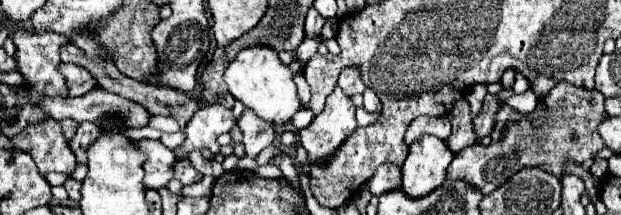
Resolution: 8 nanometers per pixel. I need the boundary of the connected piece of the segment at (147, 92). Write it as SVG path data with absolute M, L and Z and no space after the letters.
M64 45L62 49L60 49L60 59L62 61L72 61L72 63L78 63L78 65L82 65L84 69L88 69L98 81L104 81L104 77L106 79L110 79L110 85L102 85L102 89L106 89L106 91L110 91L110 93L118 93L118 95L124 95L126 99L130 99L130 101L136 101L136 103L140 103L140 105L144 105L146 107L146 111L150 111L152 115L166 115L166 117L172 117L172 119L176 119L178 123L180 123L180 127L184 129L184 125L192 119L192 115L198 111L198 101L196 99L192 99L192 97L188 97L186 93L182 93L182 91L174 91L174 89L162 89L162 87L154 87L154 85L146 85L146 83L140 83L140 81L134 81L134 79L130 79L130 77L126 77L126 75L122 75L116 67L110 67L110 63L106 65L106 63L96 63L96 61L88 61L84 55L82 55L82 51L78 51L74 45Z

